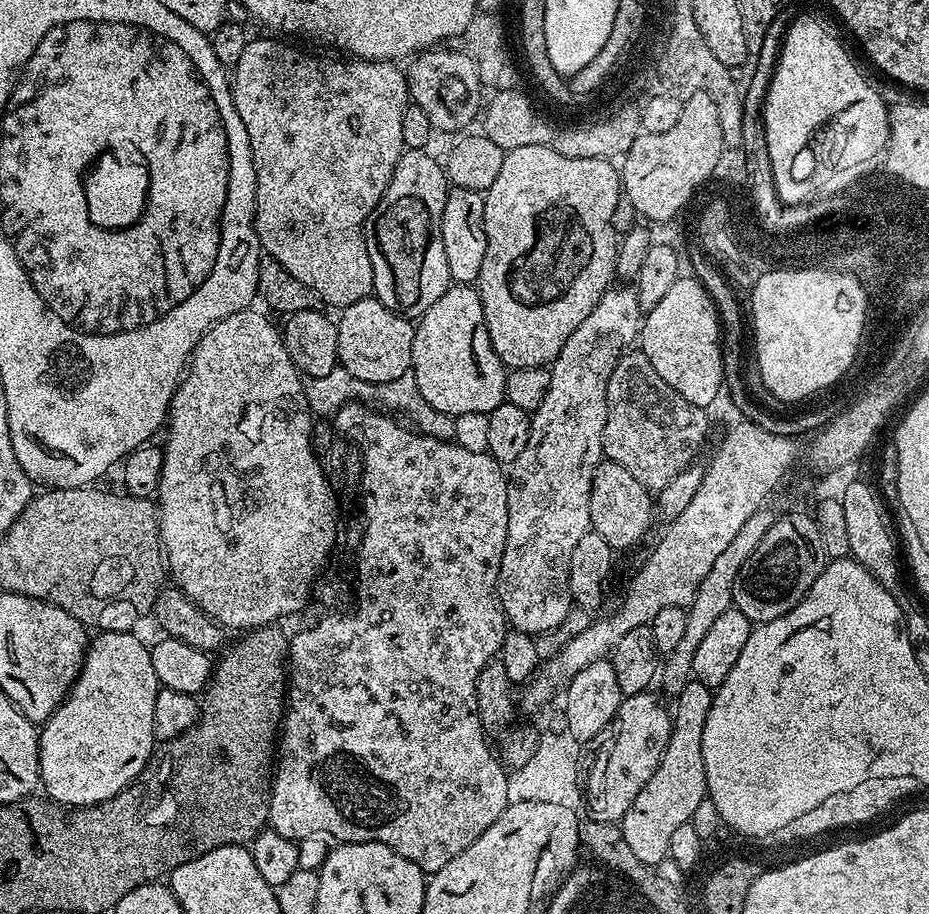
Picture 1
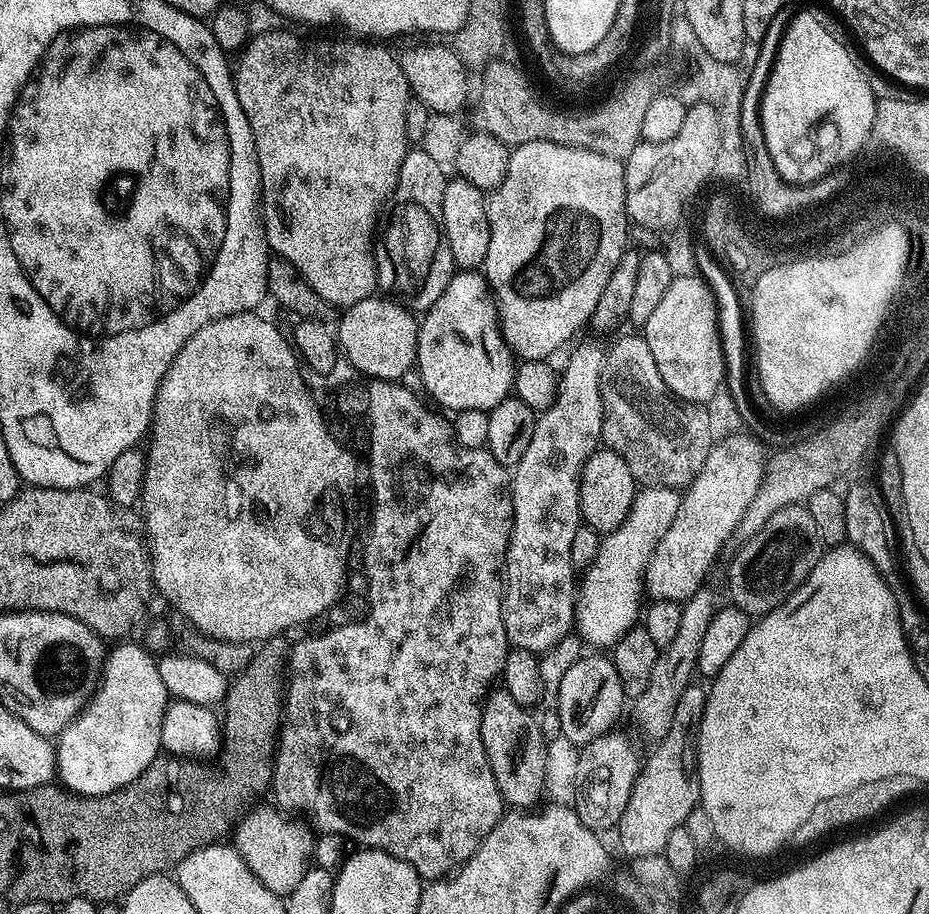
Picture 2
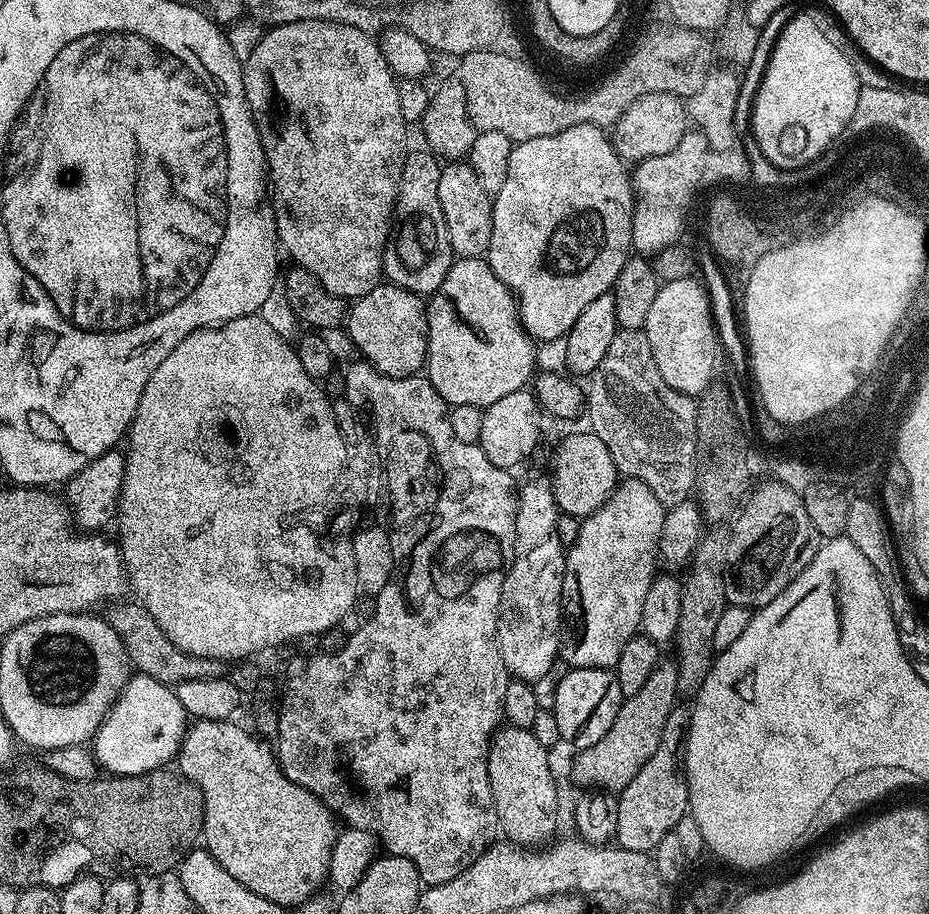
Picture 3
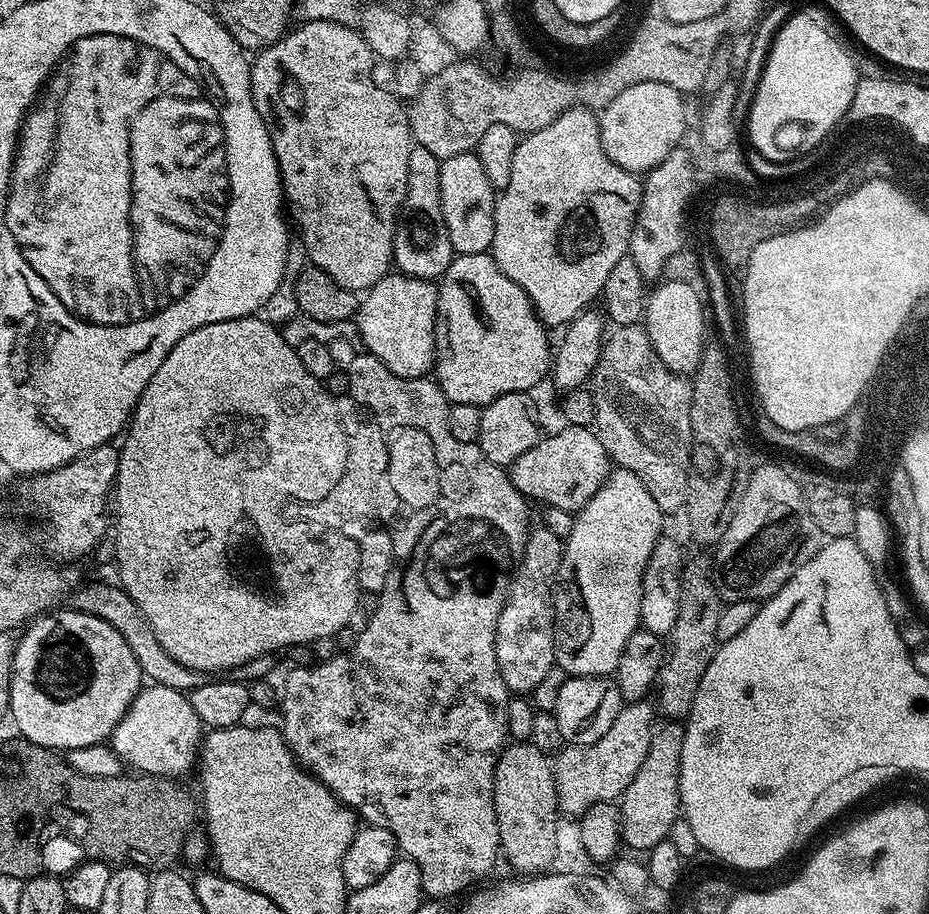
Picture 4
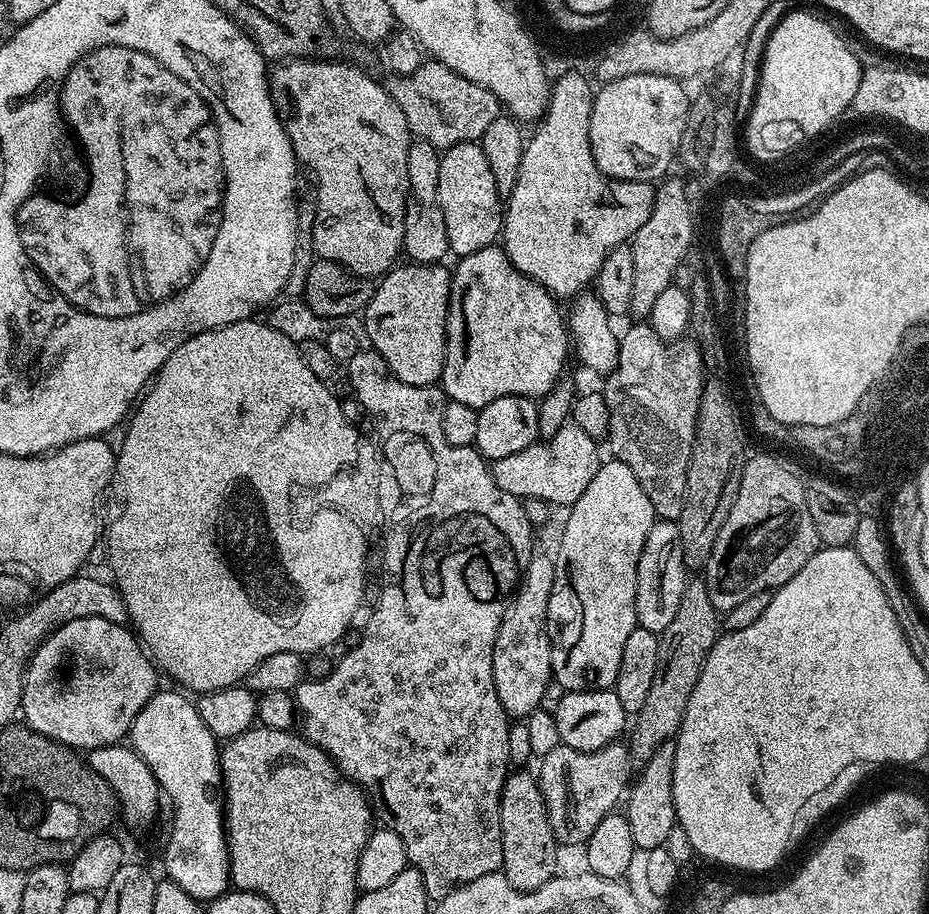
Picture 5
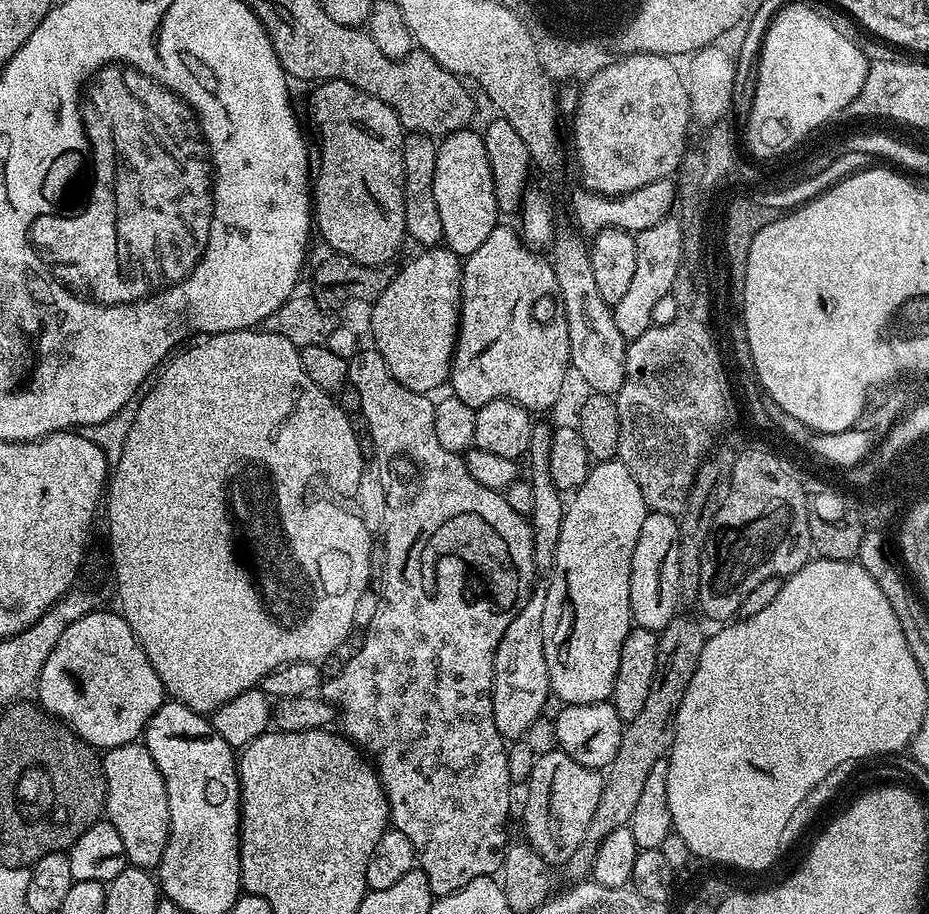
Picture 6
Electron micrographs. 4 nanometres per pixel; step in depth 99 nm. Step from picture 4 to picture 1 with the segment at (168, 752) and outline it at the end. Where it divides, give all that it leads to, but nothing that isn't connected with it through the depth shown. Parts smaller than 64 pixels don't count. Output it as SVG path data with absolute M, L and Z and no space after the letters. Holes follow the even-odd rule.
M135 631L130 632L100 632L91 637L88 652L84 656L84 665L74 682L74 686L68 692L68 697L54 710L54 714L49 720L43 721L39 729L40 738L40 782L47 799L55 804L62 804L69 808L84 808L88 804L100 804L104 800L116 796L122 789L132 783L140 771L148 764L149 758L154 755L154 702L158 698L162 685L158 682L158 674L154 674L154 662L149 645L143 644L136 637Z

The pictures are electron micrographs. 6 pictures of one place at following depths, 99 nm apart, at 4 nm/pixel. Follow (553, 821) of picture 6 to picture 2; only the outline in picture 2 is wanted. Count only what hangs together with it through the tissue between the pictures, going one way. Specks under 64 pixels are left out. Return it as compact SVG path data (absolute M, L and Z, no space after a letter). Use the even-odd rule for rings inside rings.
M701 590L692 595L690 600L683 601L680 613L682 614L682 622L678 626L678 634L674 637L674 642L670 642L670 646L666 646L662 649L658 662L654 662L654 670L650 673L650 686L646 686L646 690L640 696L635 697L634 704L636 709L633 710L632 716L636 719L636 728L645 736L646 739L652 740L651 742L658 742L666 734L666 730L670 730L670 721L674 719L674 706L678 706L678 698L682 698L682 690L686 690L689 684L693 683L694 673L696 672L696 659L698 658L698 649L702 646L702 637L706 635L706 626L710 626L710 622L714 618L716 609L718 607L718 601L708 593L708 590Z

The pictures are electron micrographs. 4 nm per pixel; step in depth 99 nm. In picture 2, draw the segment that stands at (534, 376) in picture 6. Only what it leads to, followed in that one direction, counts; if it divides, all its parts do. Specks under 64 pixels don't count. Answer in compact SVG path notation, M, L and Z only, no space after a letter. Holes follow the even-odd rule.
M460 270L453 274L438 302L434 302L434 306L423 313L418 327L420 333L414 368L417 373L420 371L420 380L424 383L425 390L437 400L435 403L441 409L449 408L449 413L452 414L462 410L482 410L489 413L494 406L509 399L516 377L517 361L500 333L500 317L492 289L479 271Z

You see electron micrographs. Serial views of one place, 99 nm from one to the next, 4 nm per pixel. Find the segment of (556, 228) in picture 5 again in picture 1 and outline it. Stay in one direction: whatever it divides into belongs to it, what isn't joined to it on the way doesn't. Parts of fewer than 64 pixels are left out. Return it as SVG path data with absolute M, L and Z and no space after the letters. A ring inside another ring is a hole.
M518 146L505 151L502 171L494 178L494 186L490 186L484 197L484 225L486 226L486 255L482 258L482 270L478 281L478 291L486 330L490 334L490 342L503 362L505 369L551 365L556 355L566 346L566 338L582 326L586 314L598 306L602 294L607 292L616 276L616 257L618 255L618 228L612 223L616 220L616 207L622 204L622 176L608 158L566 158L546 146Z

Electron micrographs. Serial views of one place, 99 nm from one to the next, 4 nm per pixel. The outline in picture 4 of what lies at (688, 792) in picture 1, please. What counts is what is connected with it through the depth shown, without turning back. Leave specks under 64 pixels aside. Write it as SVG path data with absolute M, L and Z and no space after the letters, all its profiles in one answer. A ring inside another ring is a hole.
M664 722L652 733L650 750L646 754L646 762L638 766L638 774L634 774L634 782L626 786L624 795L618 801L620 810L620 834L625 845L634 851L646 854L658 842L668 839L674 822L681 819L680 807L680 759L682 758L682 742L684 741L684 724L680 722Z

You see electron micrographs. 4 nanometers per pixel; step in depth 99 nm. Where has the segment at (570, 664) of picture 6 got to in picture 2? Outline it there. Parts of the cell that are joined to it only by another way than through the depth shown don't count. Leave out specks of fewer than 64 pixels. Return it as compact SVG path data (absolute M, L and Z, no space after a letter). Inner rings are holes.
M647 486L641 487L637 491L634 502L630 506L630 510L626 514L626 518L621 522L620 525L613 530L613 532L607 533L600 541L600 549L598 554L594 558L594 562L590 567L583 569L582 579L578 584L578 591L576 593L576 618L574 621L575 631L578 633L581 641L585 645L591 646L593 644L593 649L596 650L608 650L611 649L624 635L626 635L630 629L637 627L638 621L642 616L642 603L640 604L640 599L645 599L646 589L644 586L644 571L646 566L650 562L650 558L654 554L654 550L658 546L658 542L662 538L662 534L666 534L666 530L670 530L670 522L674 522L674 514L678 514L678 506L680 505L680 498L678 494L675 493L674 488L650 488Z

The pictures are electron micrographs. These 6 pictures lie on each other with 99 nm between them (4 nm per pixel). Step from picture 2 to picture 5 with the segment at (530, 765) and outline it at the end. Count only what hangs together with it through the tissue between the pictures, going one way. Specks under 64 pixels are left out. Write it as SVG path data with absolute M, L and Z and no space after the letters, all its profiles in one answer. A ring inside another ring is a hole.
M512 770L500 791L500 829L502 830L502 874L519 892L533 892L557 875L556 847L552 827L546 814L540 781L528 770Z

